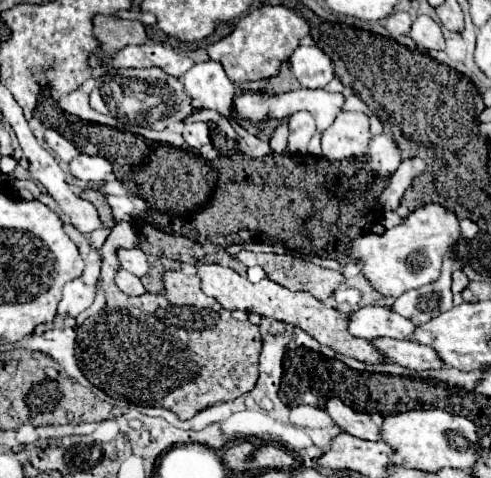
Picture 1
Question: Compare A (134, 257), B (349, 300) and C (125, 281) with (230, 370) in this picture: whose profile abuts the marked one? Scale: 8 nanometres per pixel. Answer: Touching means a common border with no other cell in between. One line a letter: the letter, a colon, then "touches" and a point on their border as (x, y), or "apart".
A: touches (124, 248)
B: apart
C: touches (121, 290)

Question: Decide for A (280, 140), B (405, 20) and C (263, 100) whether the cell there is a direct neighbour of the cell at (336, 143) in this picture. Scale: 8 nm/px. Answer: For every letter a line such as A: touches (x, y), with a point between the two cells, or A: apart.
A: apart
B: apart
C: touches (324, 130)

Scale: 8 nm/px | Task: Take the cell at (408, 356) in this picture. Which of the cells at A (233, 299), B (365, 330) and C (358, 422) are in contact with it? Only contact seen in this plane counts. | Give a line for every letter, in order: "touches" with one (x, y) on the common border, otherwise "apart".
A: touches (377, 350)
B: touches (389, 337)
C: apart

